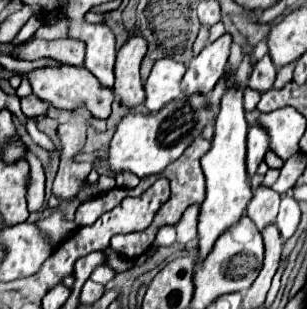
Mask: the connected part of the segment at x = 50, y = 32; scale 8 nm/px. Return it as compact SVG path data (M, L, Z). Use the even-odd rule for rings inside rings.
M62 20L57 23L44 23L36 32L27 40L31 42L33 38L40 38L45 40L54 40L66 38L69 31L69 24L67 20Z

